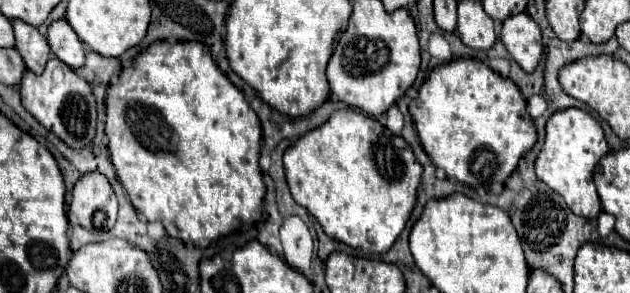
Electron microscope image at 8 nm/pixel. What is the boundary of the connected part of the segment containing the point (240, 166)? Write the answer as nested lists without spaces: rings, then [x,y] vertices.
[[[155,42],[153,44],[153,70],[147,72],[139,72],[137,64],[131,62],[131,66],[125,66],[115,84],[111,84],[107,88],[107,98],[105,98],[105,106],[107,106],[107,120],[105,120],[105,134],[109,138],[109,154],[111,154],[111,162],[115,166],[115,172],[125,188],[125,192],[129,194],[129,200],[133,202],[133,206],[145,216],[145,220],[149,222],[161,222],[163,228],[167,230],[169,236],[179,238],[183,242],[193,242],[199,248],[209,246],[211,240],[217,240],[219,236],[227,236],[229,232],[233,232],[235,228],[243,226],[243,224],[253,224],[263,220],[263,194],[265,194],[265,184],[263,184],[263,176],[261,176],[261,168],[259,168],[259,142],[261,142],[261,124],[257,114],[253,112],[253,108],[247,104],[245,96],[241,90],[237,90],[229,78],[217,68],[217,64],[211,58],[211,52],[207,50],[207,46],[203,46],[201,42],[177,42],[177,44],[169,44],[169,42]]]

